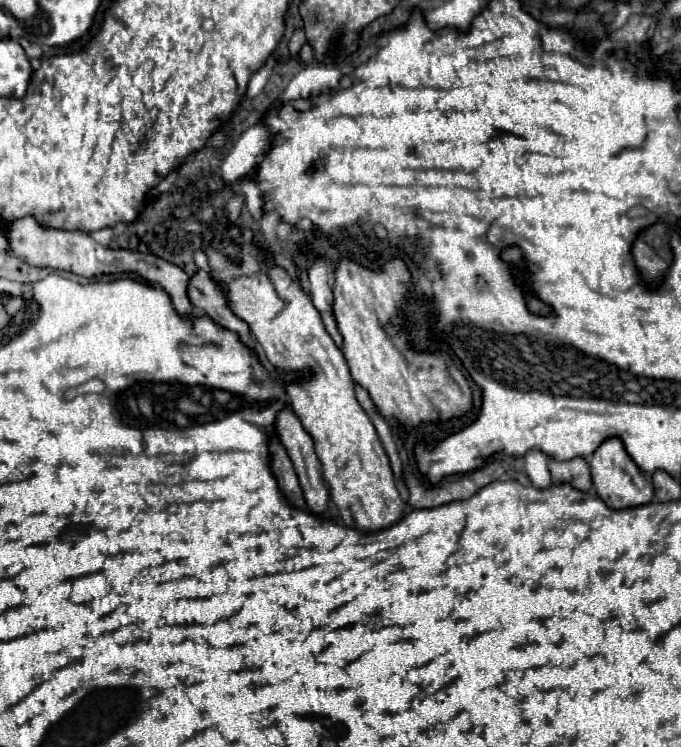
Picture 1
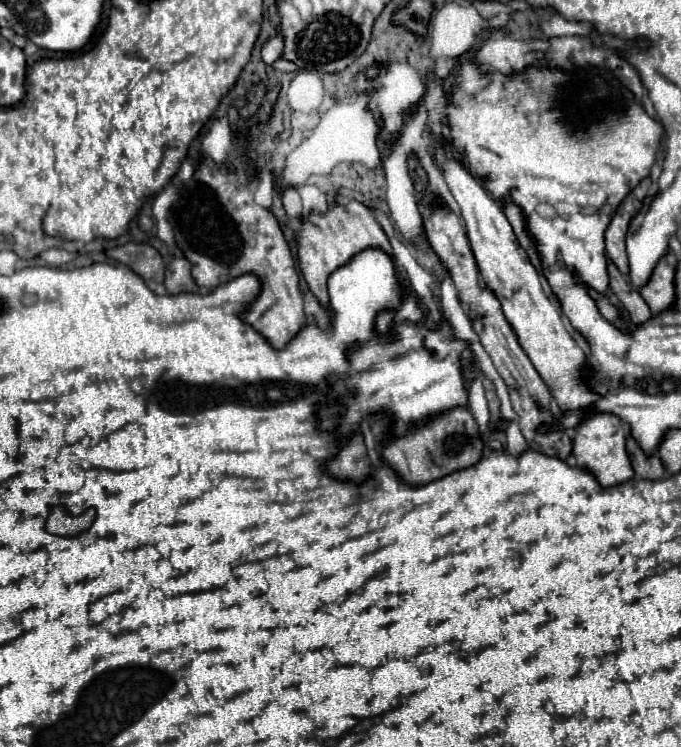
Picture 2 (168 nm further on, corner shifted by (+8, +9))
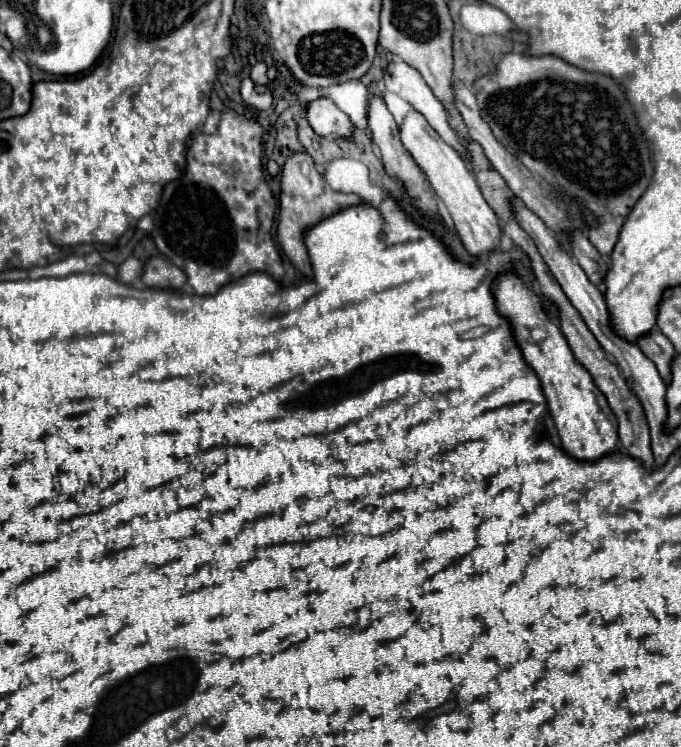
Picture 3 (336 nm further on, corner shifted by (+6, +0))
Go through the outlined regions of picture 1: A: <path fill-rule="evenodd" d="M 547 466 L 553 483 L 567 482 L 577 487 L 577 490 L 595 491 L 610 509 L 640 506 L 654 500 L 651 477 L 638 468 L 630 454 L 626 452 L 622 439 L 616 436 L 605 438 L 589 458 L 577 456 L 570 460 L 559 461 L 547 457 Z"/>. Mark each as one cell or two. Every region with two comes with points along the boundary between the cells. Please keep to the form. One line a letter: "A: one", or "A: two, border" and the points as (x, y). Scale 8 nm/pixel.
A: two, border (588, 458), (590, 474), (592, 490)

